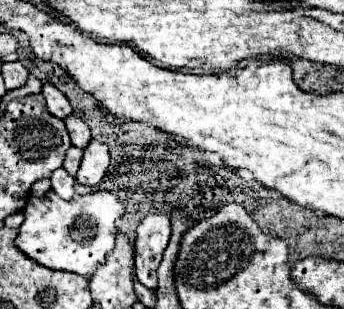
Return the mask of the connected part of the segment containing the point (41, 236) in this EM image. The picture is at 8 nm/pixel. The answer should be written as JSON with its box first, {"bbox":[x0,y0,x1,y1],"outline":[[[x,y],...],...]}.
{"bbox":[16,189,124,277],"outline":[[[94,189],[88,195],[74,195],[70,201],[64,201],[54,191],[48,191],[44,197],[30,197],[28,205],[24,207],[24,223],[20,225],[20,233],[16,237],[16,247],[26,253],[30,259],[58,271],[70,271],[88,277],[98,263],[104,263],[108,251],[114,249],[114,237],[118,233],[116,219],[124,215],[124,205],[112,193],[104,189]]]}

